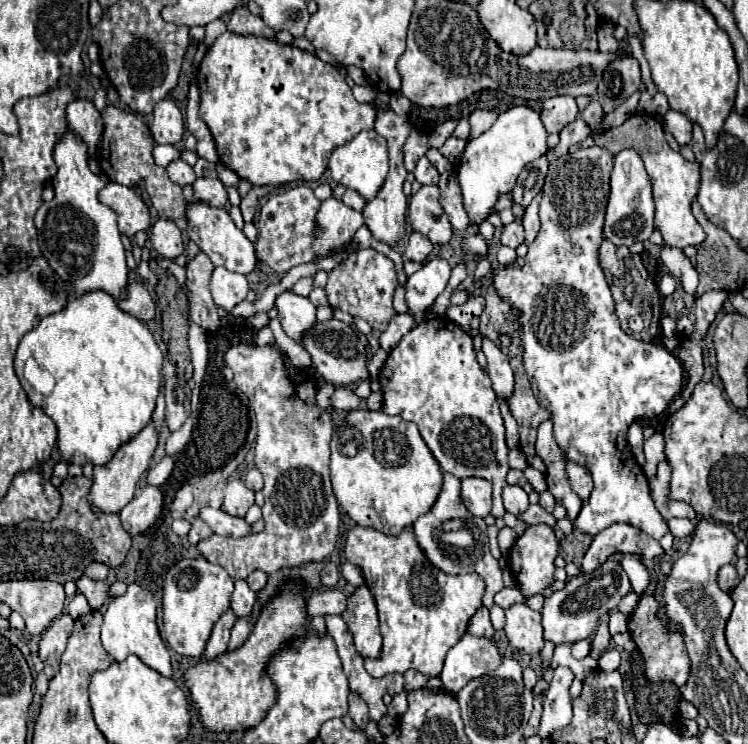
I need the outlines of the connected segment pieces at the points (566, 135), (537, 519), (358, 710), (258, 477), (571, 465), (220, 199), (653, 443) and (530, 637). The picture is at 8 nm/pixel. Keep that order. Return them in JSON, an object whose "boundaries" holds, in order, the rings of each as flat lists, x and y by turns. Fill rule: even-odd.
{"boundaries":[[[577,118,575,122,567,124,561,130,561,142,559,142,559,146,553,152,557,156,567,154,571,146,581,143,587,136,589,136,589,124,583,118]],[[531,504,529,506,529,510,525,512,525,514,521,514,519,516,521,520,525,520,529,526,533,526,533,524,547,524,547,526,555,526,555,518,549,514,549,512,545,512,539,504]],[[349,692,349,716,355,720,355,724,359,728,365,728,365,724,369,720,369,712,365,708,365,700,361,700,361,696,357,696,355,692]],[[256,467,250,469,244,479,247,487,251,488,254,492,261,491,264,486,263,476]],[[567,462,567,474,569,474,569,482,571,488,581,496,581,500,587,500,591,490,593,490,593,482,591,482,591,474,585,466,575,464,575,462]],[[197,178,193,184,193,198,197,202,205,202,213,208,225,208,227,204,227,192,221,180,211,178]],[[655,432,649,440,645,440,643,444,643,452,645,452,645,458,647,458,647,464,645,464,645,474,647,476,655,476,655,470,657,470,657,464,661,460,665,460,665,454,663,454,663,434,661,432]],[[513,604,505,610,505,634,513,648,527,654,537,654,543,648,543,632,539,612,531,610,527,604]]]}

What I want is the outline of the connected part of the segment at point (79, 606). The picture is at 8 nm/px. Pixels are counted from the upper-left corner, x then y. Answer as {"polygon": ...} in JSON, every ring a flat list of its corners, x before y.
{"polygon":[[77,592,75,598,73,598,73,600,69,602,69,606,67,606,67,614,69,614,71,618,79,618,79,616,89,614,89,612,91,612,91,606,89,606,87,598,85,598,81,592]]}

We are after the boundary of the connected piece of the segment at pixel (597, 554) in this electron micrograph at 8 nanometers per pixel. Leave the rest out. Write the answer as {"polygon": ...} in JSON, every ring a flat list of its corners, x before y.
{"polygon":[[615,522,593,538,583,558,583,572,593,572,615,552,637,554,643,558,657,558,663,554,663,548,655,538,651,538,643,530,631,524]]}

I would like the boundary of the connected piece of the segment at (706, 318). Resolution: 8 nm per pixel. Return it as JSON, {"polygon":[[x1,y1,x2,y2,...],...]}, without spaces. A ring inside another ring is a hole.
{"polygon":[[707,292,703,296,697,296,697,300,695,300,695,328,699,330,699,334,705,336,709,324,715,320,715,316,721,310,725,300,727,300,727,292]]}

